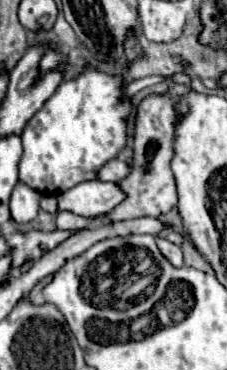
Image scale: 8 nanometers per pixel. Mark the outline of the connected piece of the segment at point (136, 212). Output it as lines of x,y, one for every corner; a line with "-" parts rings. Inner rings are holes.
173,86
165,94
147,96
137,108
137,128
135,128
135,144
133,144
133,162
131,174
119,182
125,190
127,198
107,216
111,220
131,220
141,216
159,218
161,214
169,212
177,204
177,188
175,178
171,172
171,158
173,158
173,132
175,132
175,102
181,94
185,94
187,86

